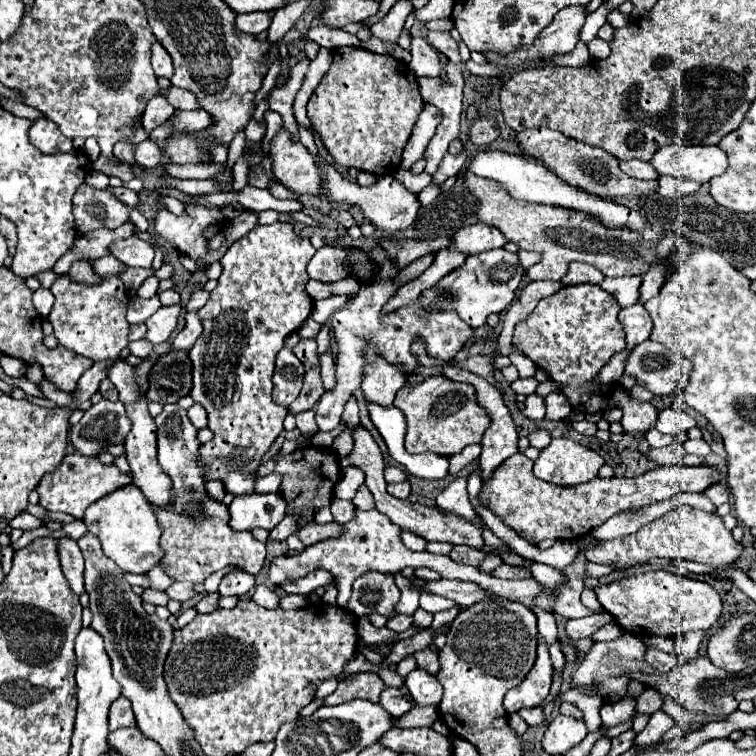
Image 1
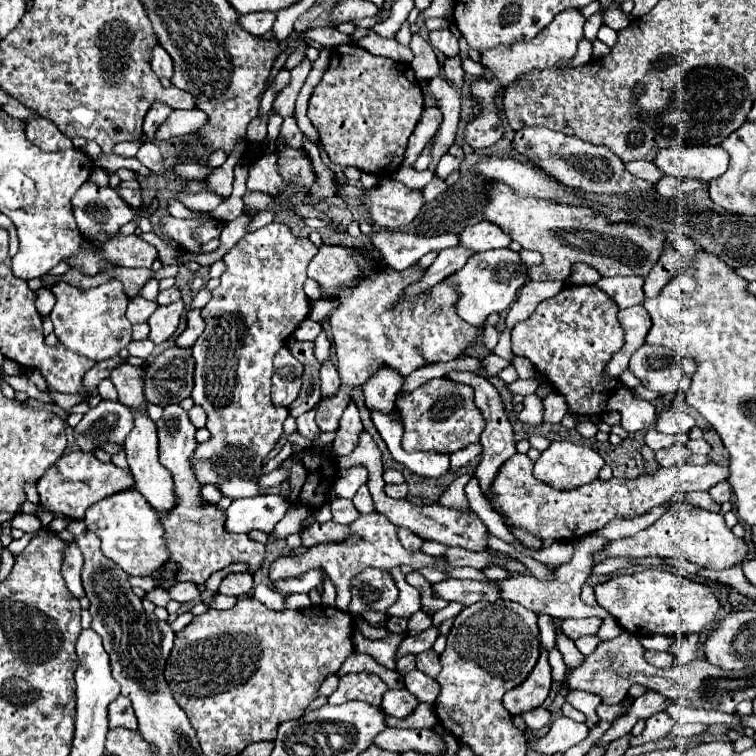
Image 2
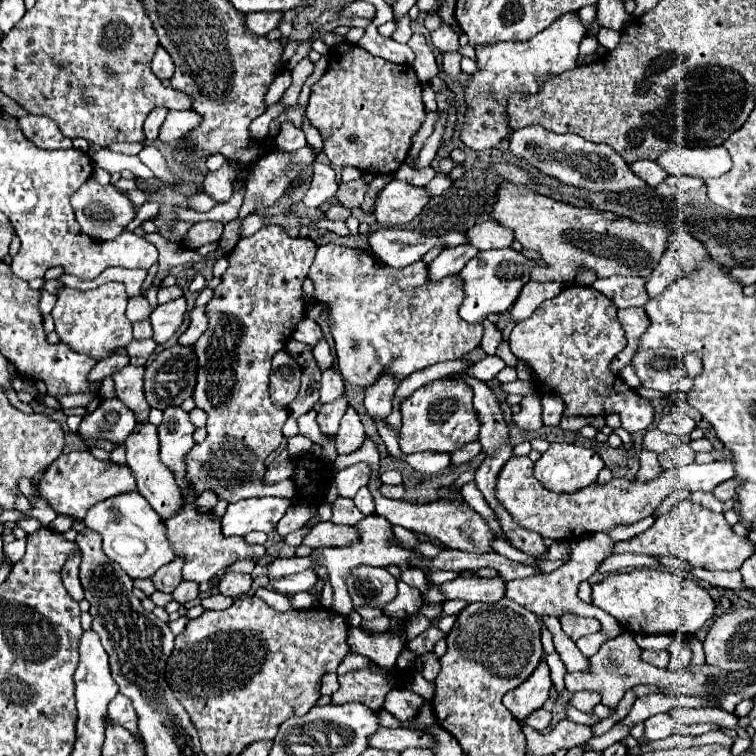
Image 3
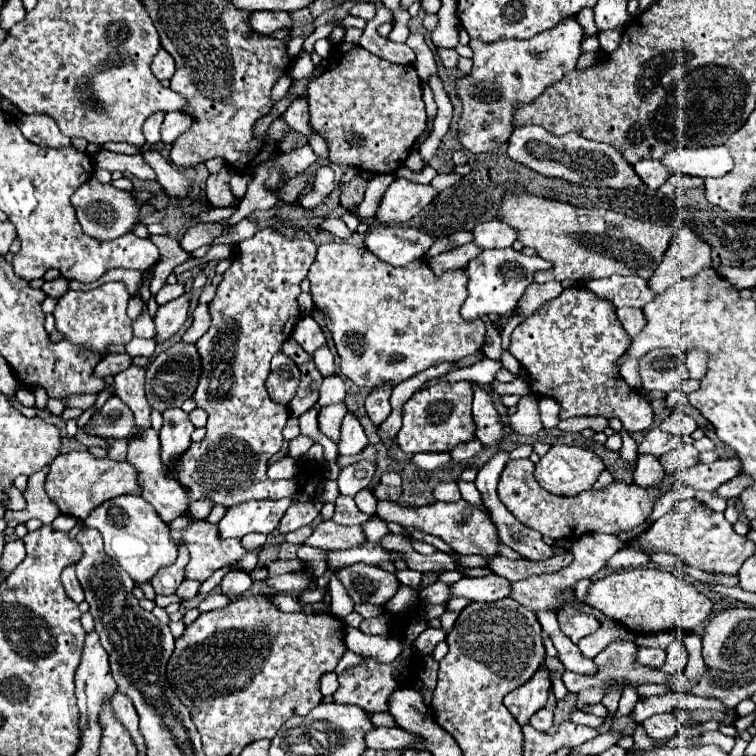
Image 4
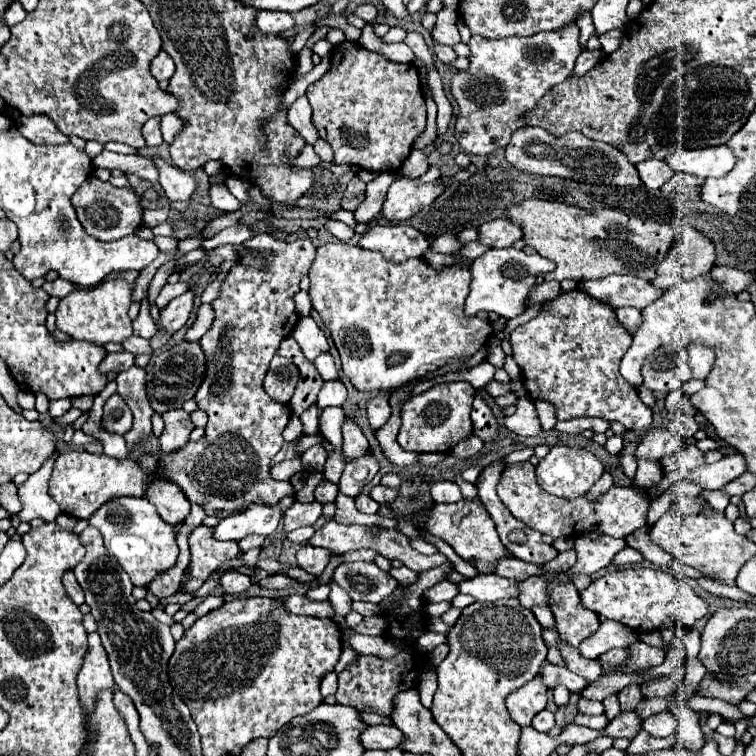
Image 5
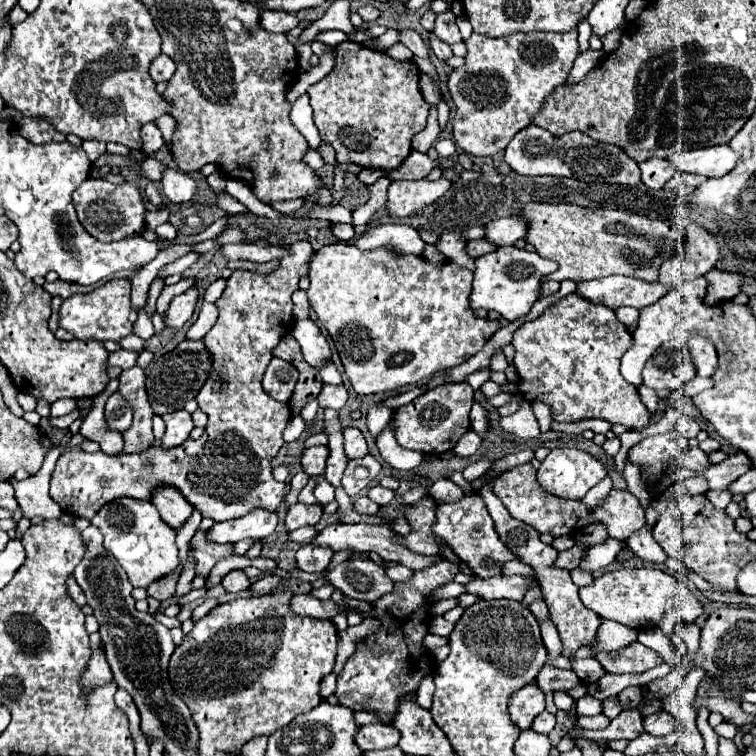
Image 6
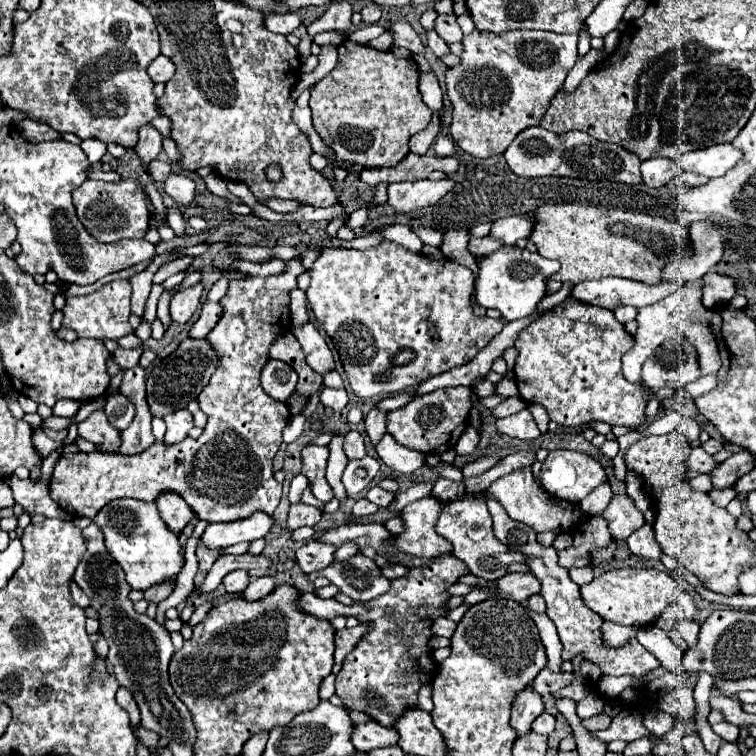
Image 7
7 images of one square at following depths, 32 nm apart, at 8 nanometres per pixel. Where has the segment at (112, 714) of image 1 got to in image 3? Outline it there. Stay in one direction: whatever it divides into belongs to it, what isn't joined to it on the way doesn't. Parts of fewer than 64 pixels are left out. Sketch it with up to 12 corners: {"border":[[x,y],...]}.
{"border":[[116,694],[108,704],[114,722],[138,736],[138,716],[126,696]]}

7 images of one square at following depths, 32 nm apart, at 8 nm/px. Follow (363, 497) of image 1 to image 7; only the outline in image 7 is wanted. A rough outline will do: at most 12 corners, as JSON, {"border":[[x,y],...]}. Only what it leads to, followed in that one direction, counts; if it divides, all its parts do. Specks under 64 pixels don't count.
{"border":[[360,498],[354,504],[354,516],[364,518],[378,512],[376,504]]}

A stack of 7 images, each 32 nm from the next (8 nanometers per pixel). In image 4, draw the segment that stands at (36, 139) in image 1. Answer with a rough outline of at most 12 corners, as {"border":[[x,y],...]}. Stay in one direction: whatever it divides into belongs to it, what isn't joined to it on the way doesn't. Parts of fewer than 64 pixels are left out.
{"border":[[18,116],[20,132],[38,146],[70,144],[48,116]]}

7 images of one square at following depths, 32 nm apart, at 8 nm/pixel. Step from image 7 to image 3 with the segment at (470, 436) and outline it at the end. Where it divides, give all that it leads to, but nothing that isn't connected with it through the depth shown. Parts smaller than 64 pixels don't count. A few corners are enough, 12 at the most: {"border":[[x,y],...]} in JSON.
{"border":[[480,442],[452,452],[454,464],[470,462],[482,448]]}

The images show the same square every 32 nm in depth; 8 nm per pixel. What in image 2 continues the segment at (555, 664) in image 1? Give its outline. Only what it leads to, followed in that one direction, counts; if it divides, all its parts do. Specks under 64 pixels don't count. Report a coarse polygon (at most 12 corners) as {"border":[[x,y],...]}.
{"border":[[554,648],[548,656],[554,682],[564,686],[566,664]]}

